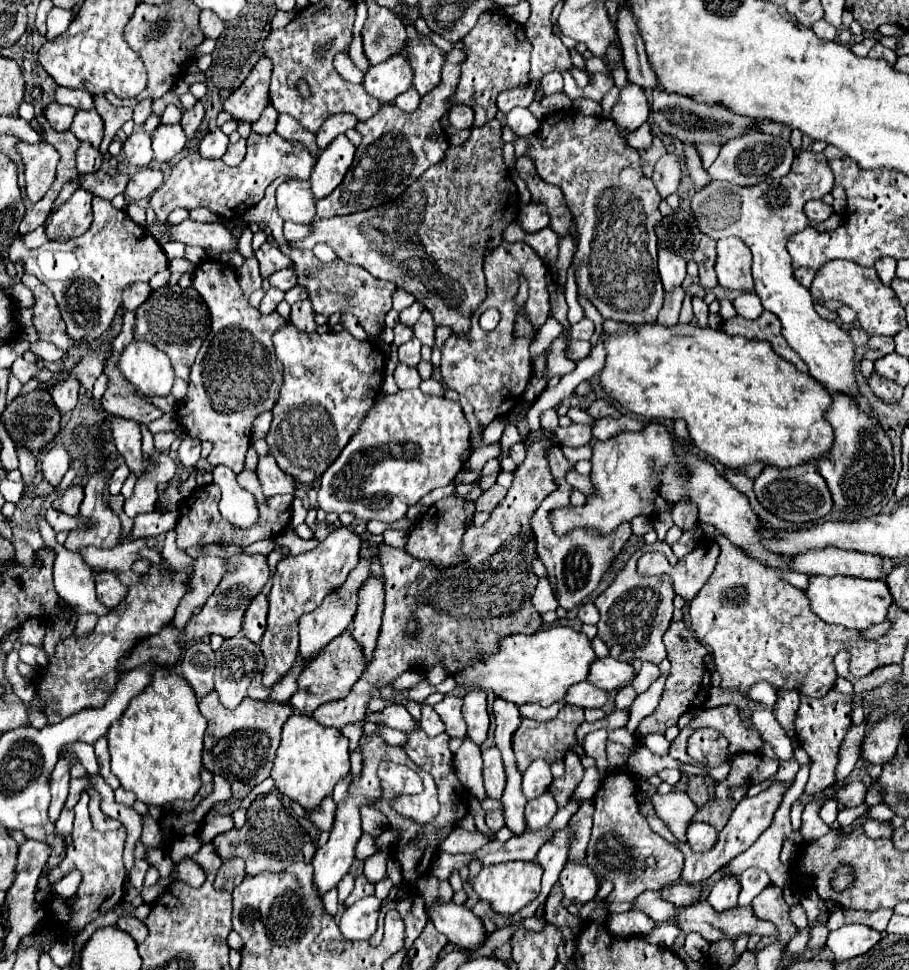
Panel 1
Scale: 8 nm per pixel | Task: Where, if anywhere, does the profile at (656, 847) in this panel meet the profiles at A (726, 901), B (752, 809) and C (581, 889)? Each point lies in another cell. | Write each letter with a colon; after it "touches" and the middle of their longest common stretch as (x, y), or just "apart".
A: apart
B: touches (683, 860)
C: touches (592, 871)

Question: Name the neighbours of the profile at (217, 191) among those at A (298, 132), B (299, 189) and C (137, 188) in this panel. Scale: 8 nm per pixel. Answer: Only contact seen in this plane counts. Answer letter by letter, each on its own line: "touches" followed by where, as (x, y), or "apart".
A: touches (296, 141)
B: touches (299, 179)
C: touches (157, 187)

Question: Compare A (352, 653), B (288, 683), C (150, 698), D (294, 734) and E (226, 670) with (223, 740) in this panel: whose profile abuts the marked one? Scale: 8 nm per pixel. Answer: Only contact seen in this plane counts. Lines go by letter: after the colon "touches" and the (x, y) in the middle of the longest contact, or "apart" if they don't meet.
A: touches (292, 706)
B: touches (278, 701)
C: touches (204, 733)
D: touches (278, 744)
E: touches (225, 705)

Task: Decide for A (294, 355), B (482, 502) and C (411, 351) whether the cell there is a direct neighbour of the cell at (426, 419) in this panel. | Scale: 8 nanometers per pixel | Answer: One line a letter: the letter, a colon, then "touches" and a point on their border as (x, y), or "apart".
A: touches (347, 441)
B: apart
C: apart

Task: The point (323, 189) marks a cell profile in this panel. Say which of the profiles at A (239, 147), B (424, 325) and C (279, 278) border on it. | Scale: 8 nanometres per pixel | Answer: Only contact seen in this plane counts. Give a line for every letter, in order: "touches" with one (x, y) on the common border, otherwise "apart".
A: apart
B: apart
C: apart

